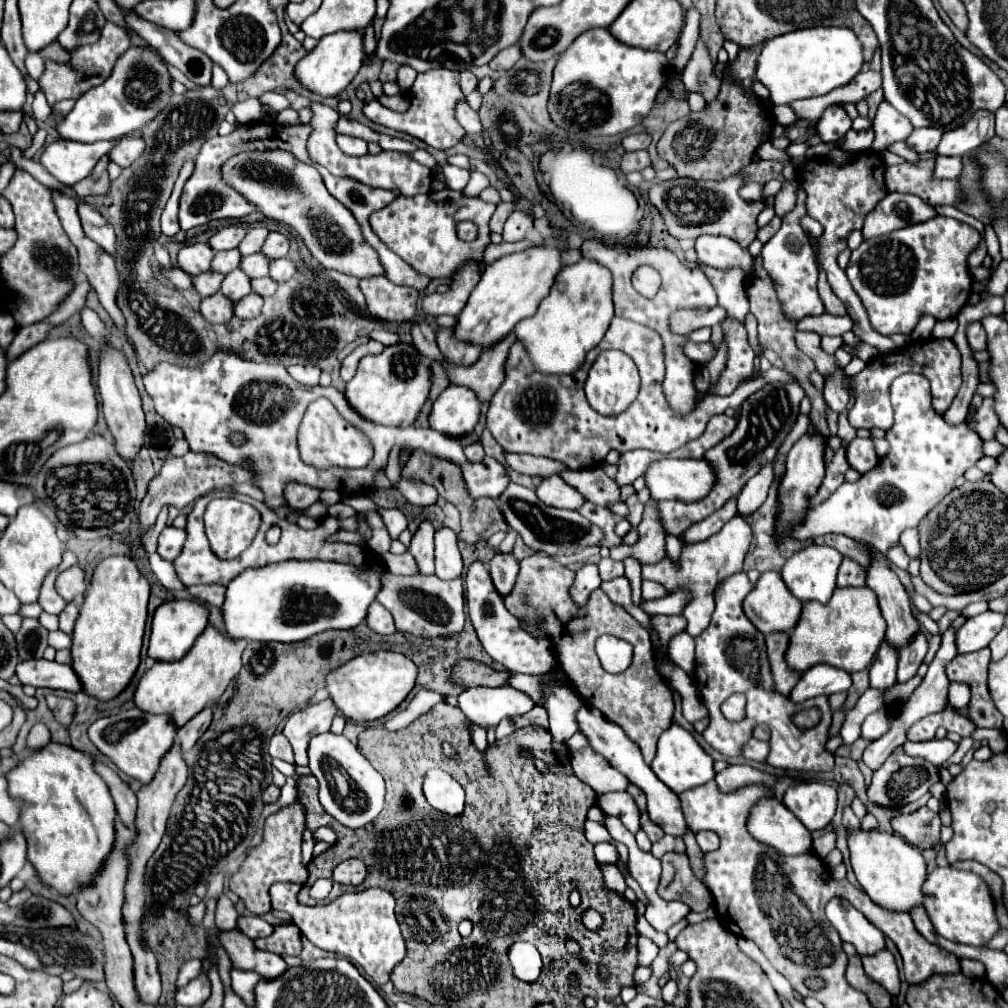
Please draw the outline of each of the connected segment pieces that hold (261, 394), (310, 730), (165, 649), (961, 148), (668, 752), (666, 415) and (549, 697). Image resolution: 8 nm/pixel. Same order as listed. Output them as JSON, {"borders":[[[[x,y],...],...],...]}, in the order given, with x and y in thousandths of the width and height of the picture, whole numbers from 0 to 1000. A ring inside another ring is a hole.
{"borders":[[[[216,348],[206,360],[202,360],[202,364],[192,364],[192,366],[171,362],[171,360],[159,360],[153,368],[147,368],[143,372],[143,382],[145,382],[145,388],[153,396],[153,404],[157,408],[157,412],[161,412],[169,422],[179,424],[183,428],[190,447],[218,451],[218,455],[226,455],[226,459],[248,457],[250,463],[254,463],[254,467],[256,467],[258,485],[264,489],[262,499],[268,505],[282,503],[280,483],[286,475],[313,481],[315,485],[335,485],[335,487],[339,487],[339,491],[393,485],[411,501],[433,499],[433,495],[435,495],[433,485],[421,477],[409,477],[409,475],[397,473],[393,481],[387,479],[381,465],[383,465],[385,449],[391,441],[395,441],[397,445],[405,443],[409,447],[419,445],[431,453],[448,457],[454,463],[464,459],[464,455],[460,451],[460,441],[456,439],[456,436],[442,434],[429,426],[373,424],[371,420],[357,416],[357,412],[353,412],[353,408],[349,408],[349,404],[345,404],[341,390],[337,390],[333,384],[298,382],[294,376],[290,376],[290,372],[282,364],[242,358],[234,350]],[[250,380],[258,382],[256,390],[250,390]],[[282,382],[284,382],[284,390],[288,392],[288,396],[284,394],[282,400],[274,400],[276,392],[270,386],[278,386]],[[315,394],[327,396],[329,402],[335,406],[335,410],[347,422],[359,426],[359,430],[369,438],[371,453],[361,465],[341,465],[341,469],[333,469],[333,465],[313,467],[312,463],[306,463],[300,459],[300,455],[296,451],[296,443],[294,443],[294,428],[296,428],[296,422],[300,418],[304,404]],[[232,430],[242,432],[244,439],[232,441],[228,438]]],[[[325,691],[317,697],[310,697],[298,705],[294,705],[282,719],[282,729],[286,731],[294,759],[306,759],[306,735],[321,725],[327,725],[329,713],[335,707],[331,695]]],[[[173,594],[161,598],[151,614],[151,628],[149,628],[149,640],[147,640],[147,652],[153,656],[179,656],[187,644],[192,640],[198,626],[202,626],[206,616],[206,604],[196,596],[187,594]]],[[[968,110],[968,114],[954,126],[935,134],[931,154],[954,156],[986,136],[986,114],[982,110]]],[[[667,719],[663,721],[655,733],[653,733],[653,745],[651,745],[651,751],[647,755],[647,765],[651,767],[651,771],[661,777],[669,787],[679,787],[683,783],[688,783],[692,779],[698,779],[702,777],[704,773],[708,773],[708,763],[706,763],[706,751],[690,737],[690,733],[687,731],[685,725],[673,721],[673,719]]],[[[609,314],[599,336],[591,346],[587,346],[581,352],[581,360],[571,372],[536,372],[528,364],[524,352],[520,352],[520,344],[516,344],[516,338],[512,338],[506,348],[504,356],[500,360],[500,380],[486,396],[484,404],[484,420],[482,424],[492,434],[492,438],[504,447],[504,449],[526,449],[526,451],[540,451],[554,457],[560,457],[565,465],[585,465],[593,463],[605,445],[611,445],[615,449],[625,445],[649,445],[655,449],[665,449],[679,439],[690,436],[696,432],[702,414],[708,410],[718,410],[722,404],[732,406],[734,400],[746,392],[750,386],[754,386],[760,380],[766,378],[786,378],[788,374],[780,370],[778,366],[764,364],[754,376],[736,380],[726,392],[712,394],[712,392],[700,392],[698,400],[687,412],[681,412],[679,416],[667,412],[667,406],[663,404],[659,390],[657,390],[657,376],[659,376],[659,342],[657,334],[633,320],[627,320],[623,316]],[[601,346],[615,346],[621,348],[631,362],[635,364],[637,374],[637,388],[633,396],[623,404],[621,410],[599,414],[591,410],[579,392],[579,378],[583,374],[583,368],[591,354]]],[[[550,682],[542,688],[542,703],[546,709],[546,725],[550,735],[560,737],[573,725],[571,707],[575,701],[577,693],[567,684]]]]}

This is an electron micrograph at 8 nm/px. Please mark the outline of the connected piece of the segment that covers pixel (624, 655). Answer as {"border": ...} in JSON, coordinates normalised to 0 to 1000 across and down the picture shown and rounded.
{"border":[[[595,630],[591,634],[591,648],[603,668],[617,668],[627,658],[627,640],[607,630]]]}

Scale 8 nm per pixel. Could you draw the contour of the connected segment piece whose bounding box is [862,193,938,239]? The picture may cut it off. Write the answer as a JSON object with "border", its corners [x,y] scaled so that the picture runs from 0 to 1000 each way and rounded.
{"border":[[[881,191],[865,207],[865,211],[861,211],[857,225],[855,225],[855,233],[857,233],[857,237],[865,237],[865,235],[879,233],[879,231],[885,231],[889,227],[895,227],[895,225],[901,225],[907,221],[921,219],[929,213],[931,213],[929,207],[925,203],[917,201],[909,193]]]}

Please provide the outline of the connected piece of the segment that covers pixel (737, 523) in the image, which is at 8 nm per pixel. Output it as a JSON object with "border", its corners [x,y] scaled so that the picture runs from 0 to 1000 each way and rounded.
{"border":[[[730,511],[728,515],[724,515],[716,523],[714,529],[702,533],[700,537],[679,541],[671,559],[667,559],[665,553],[659,553],[655,559],[639,561],[637,563],[637,574],[653,576],[665,588],[669,588],[669,586],[683,586],[685,588],[685,594],[683,594],[683,598],[679,602],[679,612],[683,614],[681,628],[687,630],[687,632],[692,632],[694,626],[698,626],[702,622],[702,618],[704,618],[704,610],[708,606],[710,578],[714,578],[720,572],[736,566],[738,553],[740,553],[740,549],[744,545],[744,537],[746,537],[744,521],[734,511]]]}

